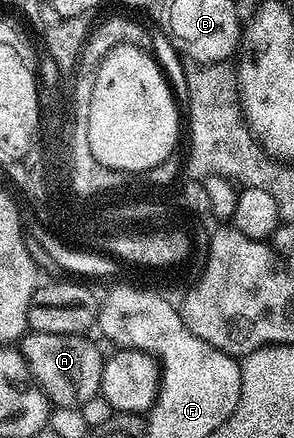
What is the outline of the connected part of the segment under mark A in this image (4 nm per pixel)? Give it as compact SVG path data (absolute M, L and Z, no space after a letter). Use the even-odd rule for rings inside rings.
M28 331L23 339L18 341L17 347L27 360L31 377L45 393L48 401L57 408L80 408L89 398L100 395L99 383L103 373L104 353L99 353L99 348L93 341L87 340L86 335L80 334L45 334L44 332Z

